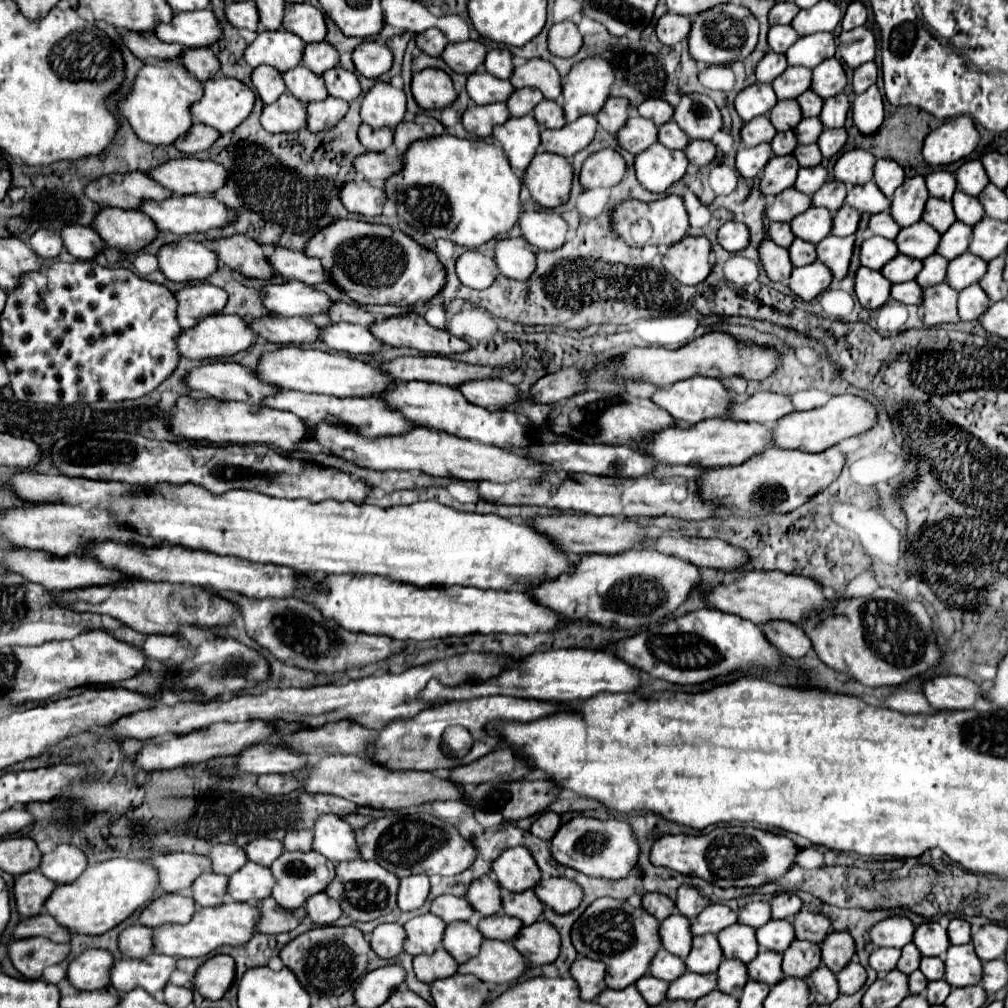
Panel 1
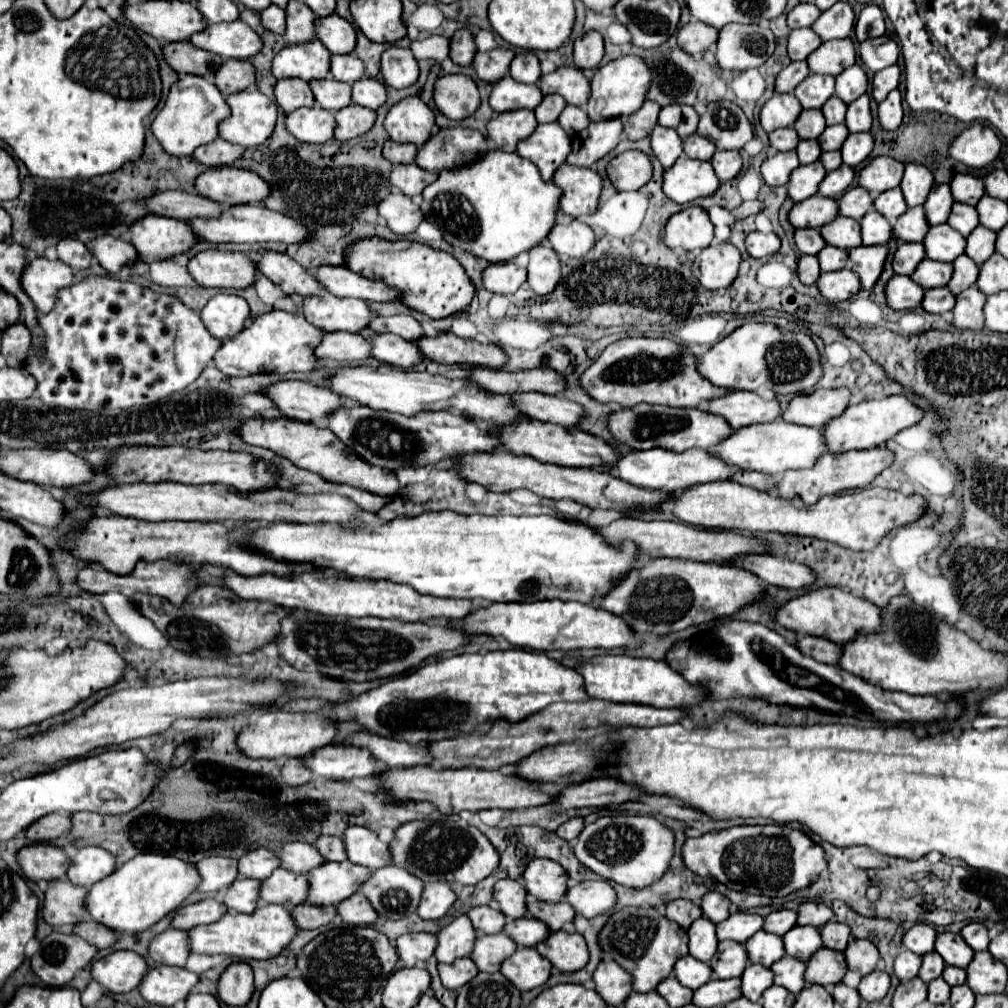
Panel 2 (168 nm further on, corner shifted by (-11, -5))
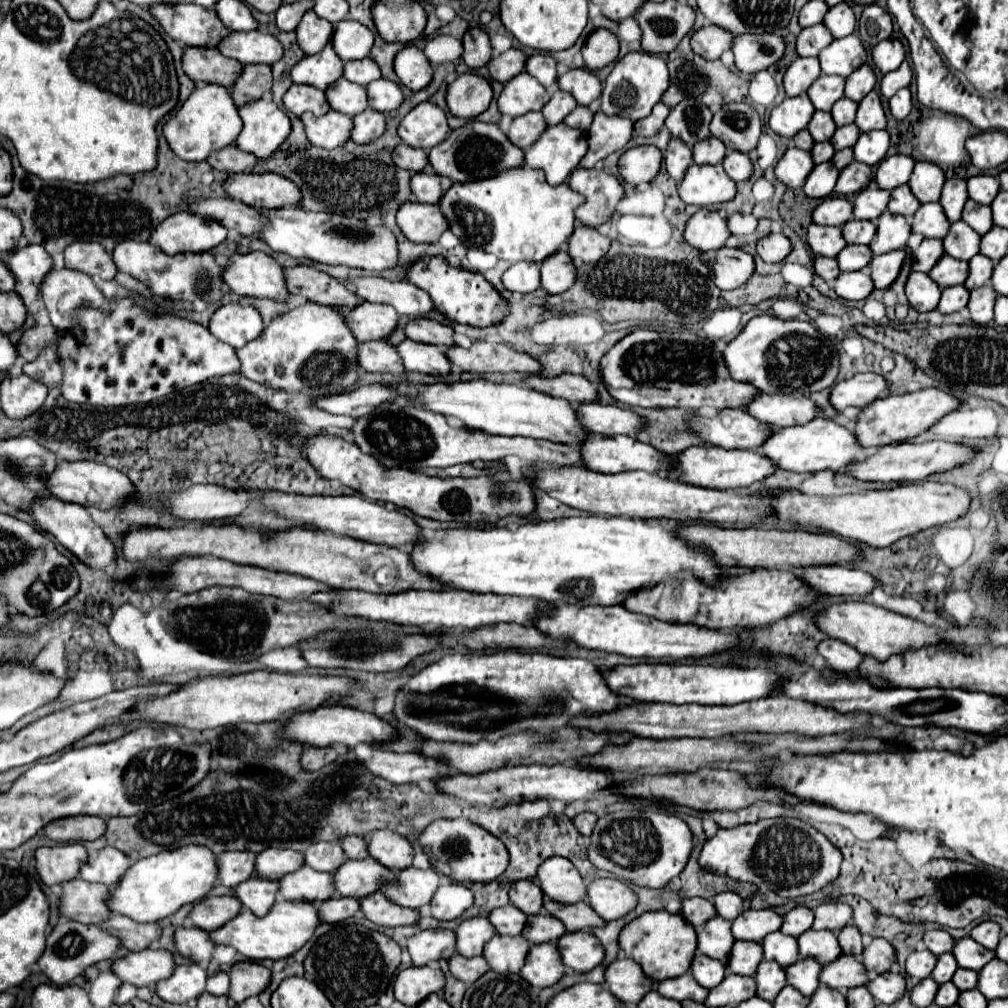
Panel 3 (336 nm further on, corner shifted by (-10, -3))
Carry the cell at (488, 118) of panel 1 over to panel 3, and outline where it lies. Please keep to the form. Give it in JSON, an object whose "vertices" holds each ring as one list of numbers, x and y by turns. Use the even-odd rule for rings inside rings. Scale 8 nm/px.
{"vertices":[[529,111,525,115,519,115,511,121,511,127,507,131,507,137,511,137,511,143,515,143,519,149,527,149,529,145,533,145,539,135,545,131,547,123,543,119,543,115,537,111]]}

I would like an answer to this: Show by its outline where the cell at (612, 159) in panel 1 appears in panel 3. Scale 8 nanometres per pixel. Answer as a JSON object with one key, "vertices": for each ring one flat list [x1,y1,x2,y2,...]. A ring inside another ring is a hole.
{"vertices":[[641,145,627,149,619,157,619,175,623,177,625,183,631,185,649,183,659,173,659,165,661,165,661,151,653,145]]}

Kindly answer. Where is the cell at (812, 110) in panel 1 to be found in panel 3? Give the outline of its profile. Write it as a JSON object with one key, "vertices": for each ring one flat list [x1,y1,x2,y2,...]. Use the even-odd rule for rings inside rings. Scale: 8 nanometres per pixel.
{"vertices":[[847,97,839,99,833,105,833,109,831,109,831,115,833,115,833,121,835,121,837,127,843,127,847,123,853,123,855,113,857,113,857,103,851,101,851,99,847,99]]}

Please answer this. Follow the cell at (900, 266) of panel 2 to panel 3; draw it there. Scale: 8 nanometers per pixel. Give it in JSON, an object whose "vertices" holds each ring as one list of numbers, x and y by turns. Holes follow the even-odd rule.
{"vertices":[[923,239,921,245,917,249,913,249,915,263,911,265,911,269,927,273,937,263,937,259,941,255,943,255,943,243,941,243,941,239]]}

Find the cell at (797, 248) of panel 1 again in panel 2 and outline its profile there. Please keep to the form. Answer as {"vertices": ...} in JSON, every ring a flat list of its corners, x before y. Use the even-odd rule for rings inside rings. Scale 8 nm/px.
{"vertices":[[826,245,824,251,818,255,818,259,820,259,822,273,826,273,826,271,840,271,848,263,848,249,838,249,838,247]]}

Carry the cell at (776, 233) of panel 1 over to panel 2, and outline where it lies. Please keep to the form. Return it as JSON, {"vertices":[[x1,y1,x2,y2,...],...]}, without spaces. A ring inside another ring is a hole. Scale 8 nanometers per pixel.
{"vertices":[[796,229,794,239,796,239,798,251,804,255,818,255,826,245,826,241,818,229]]}

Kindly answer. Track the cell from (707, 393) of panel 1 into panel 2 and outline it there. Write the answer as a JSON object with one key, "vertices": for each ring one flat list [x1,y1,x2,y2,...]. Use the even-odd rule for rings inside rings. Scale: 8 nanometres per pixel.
{"vertices":[[732,391,726,397,704,403,702,407,716,415,724,415,734,429,748,427,754,423,772,423,782,415,778,399,766,401,758,393,750,391]]}

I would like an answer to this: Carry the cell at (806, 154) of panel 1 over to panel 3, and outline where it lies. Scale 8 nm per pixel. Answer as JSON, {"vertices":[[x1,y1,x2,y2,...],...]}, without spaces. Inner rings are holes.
{"vertices":[[851,149,835,151,835,155,833,155,833,159,831,159,831,163,833,163,839,171,841,171,843,167,847,167,851,161,853,161,853,151,851,151]]}

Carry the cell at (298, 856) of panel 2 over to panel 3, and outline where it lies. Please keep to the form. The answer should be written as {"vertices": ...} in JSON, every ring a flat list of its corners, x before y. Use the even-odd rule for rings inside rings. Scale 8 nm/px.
{"vertices":[[339,841,311,843,307,851,303,851,303,859,305,859,305,865,313,867,315,871,327,871,327,873,333,873,339,865,345,863]]}

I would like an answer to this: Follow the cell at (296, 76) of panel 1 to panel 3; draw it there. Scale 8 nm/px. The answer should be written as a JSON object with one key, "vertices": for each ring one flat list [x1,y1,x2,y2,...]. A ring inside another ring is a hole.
{"vertices":[[339,79,339,83,331,83,331,87,325,89,325,95,327,95,327,103,331,103,333,111,345,113,349,117,367,109,365,87,351,83,347,79]]}

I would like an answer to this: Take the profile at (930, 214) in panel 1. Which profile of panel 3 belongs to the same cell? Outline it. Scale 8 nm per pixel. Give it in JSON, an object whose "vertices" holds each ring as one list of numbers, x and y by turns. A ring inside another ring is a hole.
{"vertices":[[971,199,965,203,961,219,963,219,973,231,977,231,979,235,985,235,985,233,993,227,991,209,985,207,985,205,979,205,979,203,971,201]]}

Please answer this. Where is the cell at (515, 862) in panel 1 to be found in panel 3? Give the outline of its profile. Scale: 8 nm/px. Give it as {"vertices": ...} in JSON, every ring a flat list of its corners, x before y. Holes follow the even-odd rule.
{"vertices":[[565,857,545,859,537,871,537,883,541,891,557,903,579,903,585,897,581,875]]}

